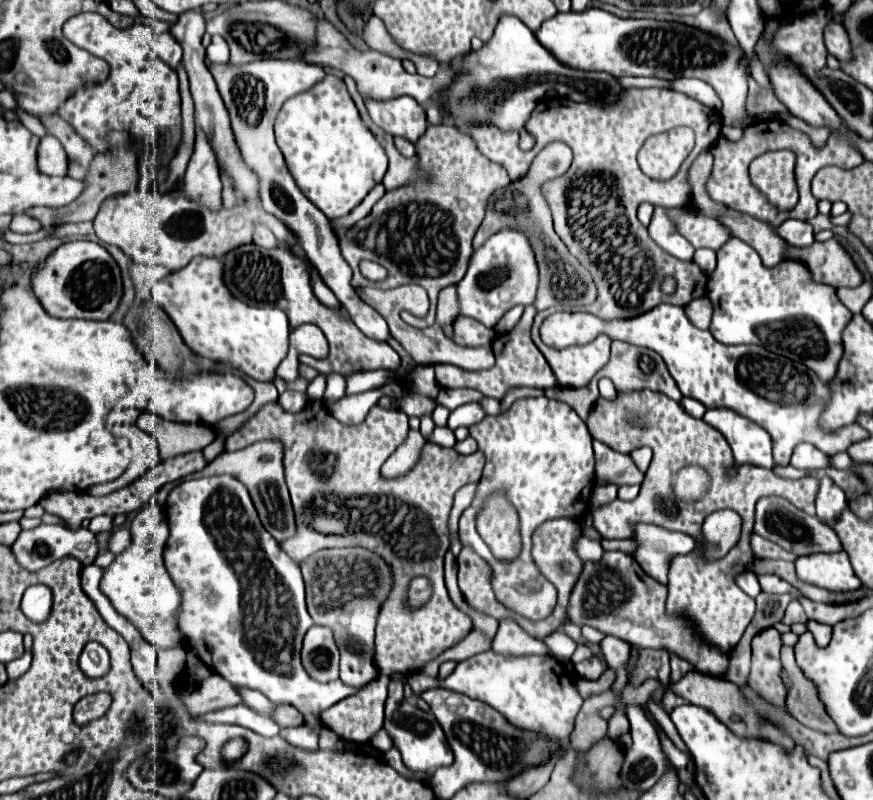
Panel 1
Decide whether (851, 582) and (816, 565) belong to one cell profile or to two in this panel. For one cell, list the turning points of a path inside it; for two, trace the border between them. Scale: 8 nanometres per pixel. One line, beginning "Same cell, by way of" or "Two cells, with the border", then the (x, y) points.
Same cell, by way of (834, 569)

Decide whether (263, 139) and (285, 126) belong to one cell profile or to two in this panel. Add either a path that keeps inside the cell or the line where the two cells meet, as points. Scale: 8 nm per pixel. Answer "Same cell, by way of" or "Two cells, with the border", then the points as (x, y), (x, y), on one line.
Two cells, with the border (305, 92), (287, 100), (283, 104), (281, 111), (277, 114), (276, 122), (274, 123), (276, 143), (283, 153), (289, 170)

